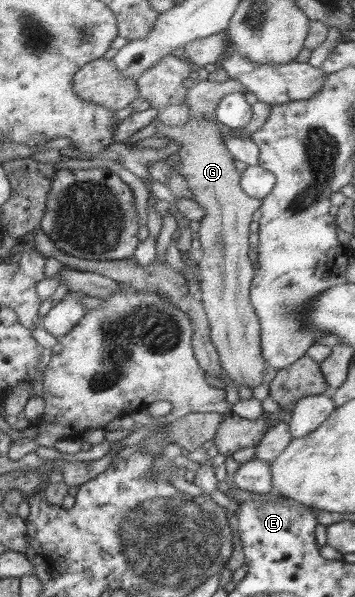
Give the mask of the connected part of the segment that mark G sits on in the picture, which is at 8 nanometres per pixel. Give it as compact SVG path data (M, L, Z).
M230 77L224 82L196 80L192 87L188 87L186 95L191 110L189 121L183 127L168 127L154 121L152 125L156 133L181 144L177 154L181 160L181 173L192 190L194 200L204 208L198 231L202 245L196 260L200 278L197 296L208 317L211 343L219 355L222 369L234 386L254 389L264 383L268 367L261 350L261 325L250 303L249 291L254 279L254 267L248 256L249 227L262 200L250 197L242 189L240 173L221 139L225 129L215 119L218 103L232 93L245 94L244 84Z

